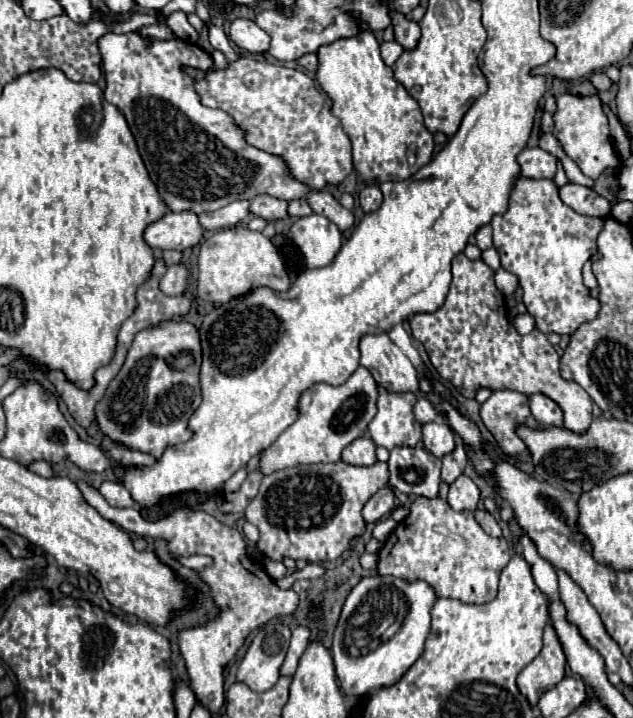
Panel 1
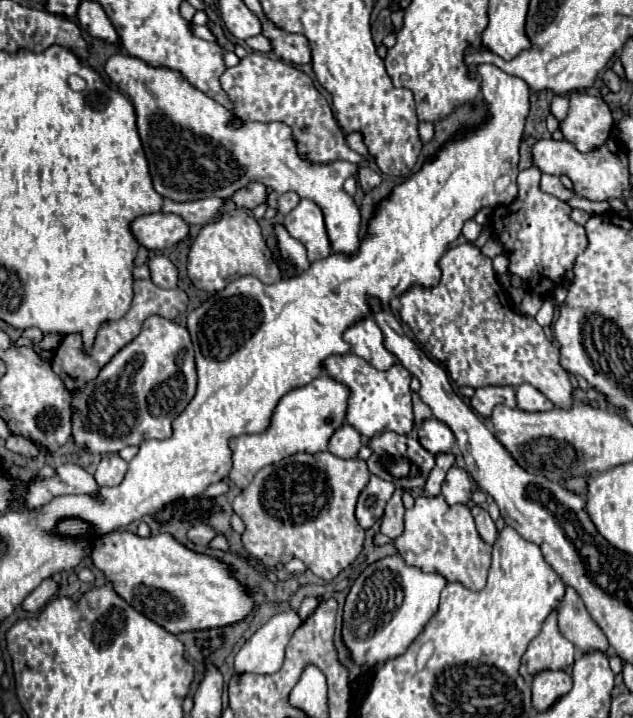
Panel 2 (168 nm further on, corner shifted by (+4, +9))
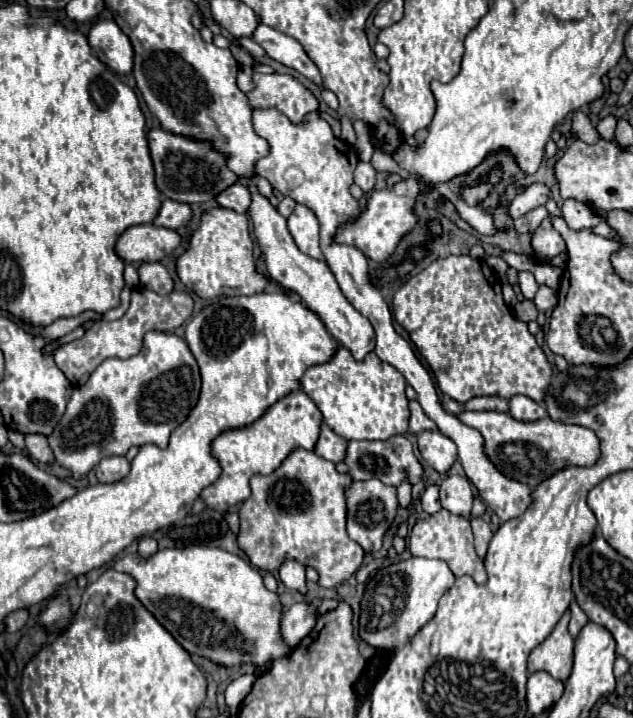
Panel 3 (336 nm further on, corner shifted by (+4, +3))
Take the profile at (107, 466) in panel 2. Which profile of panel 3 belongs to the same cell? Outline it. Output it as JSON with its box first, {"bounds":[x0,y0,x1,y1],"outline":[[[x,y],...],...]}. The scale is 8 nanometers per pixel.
{"bounds":[94,455,130,483],"outline":[[[112,455],[112,457],[104,457],[94,471],[96,471],[98,483],[116,483],[130,473],[130,463],[126,461],[126,457]]]}

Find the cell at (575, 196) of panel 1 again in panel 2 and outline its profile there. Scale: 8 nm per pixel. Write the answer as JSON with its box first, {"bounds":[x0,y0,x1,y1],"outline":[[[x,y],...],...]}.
{"bounds":[540,173,574,201],"outline":[[[542,173],[542,179],[540,179],[540,189],[542,189],[544,193],[550,193],[550,195],[558,197],[560,201],[568,201],[568,199],[572,199],[572,197],[574,197],[574,193],[572,193],[572,191],[564,189],[564,185],[560,183],[560,179],[558,179],[558,177],[548,175],[548,173]]]}

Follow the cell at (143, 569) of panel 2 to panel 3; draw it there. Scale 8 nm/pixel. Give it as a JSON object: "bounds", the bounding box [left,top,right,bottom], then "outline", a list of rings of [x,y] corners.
{"bounds":[114,545,292,665],"outline":[[[188,545],[188,547],[168,547],[160,549],[150,557],[140,557],[138,553],[128,553],[114,563],[116,571],[128,573],[136,581],[138,601],[156,617],[156,621],[170,631],[170,635],[194,655],[208,657],[220,665],[262,665],[264,661],[274,661],[288,655],[292,649],[286,647],[280,639],[280,615],[282,605],[276,593],[268,591],[262,583],[262,575],[248,561],[228,551],[206,547],[206,545]]]}

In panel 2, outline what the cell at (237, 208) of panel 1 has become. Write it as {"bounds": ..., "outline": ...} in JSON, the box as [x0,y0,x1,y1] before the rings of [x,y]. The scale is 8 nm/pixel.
{"bounds":[162,197,224,225],"outline":[[[216,197],[188,201],[188,203],[176,203],[172,199],[164,199],[162,213],[180,215],[190,225],[204,225],[218,213],[222,205],[224,205],[224,199],[216,199]]]}

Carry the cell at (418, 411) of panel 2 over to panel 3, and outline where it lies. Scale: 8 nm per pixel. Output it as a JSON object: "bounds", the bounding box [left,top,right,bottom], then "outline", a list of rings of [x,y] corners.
{"bounds":[410,401,436,433],"outline":[[[410,401],[410,433],[422,433],[426,429],[436,429],[436,423],[424,415],[418,401]]]}

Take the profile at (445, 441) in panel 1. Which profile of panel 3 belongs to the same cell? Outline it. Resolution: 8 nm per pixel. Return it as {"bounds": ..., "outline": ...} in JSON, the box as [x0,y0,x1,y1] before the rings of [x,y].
{"bounds":[418,431,456,473],"outline":[[[424,431],[418,435],[418,449],[424,463],[438,473],[446,473],[456,461],[456,445],[440,431]]]}

